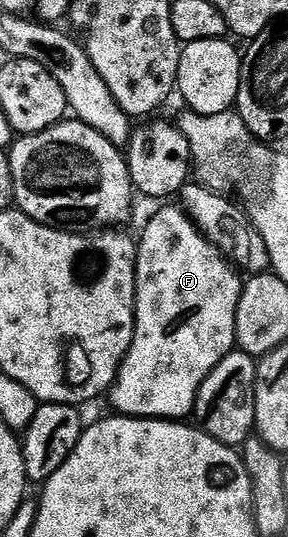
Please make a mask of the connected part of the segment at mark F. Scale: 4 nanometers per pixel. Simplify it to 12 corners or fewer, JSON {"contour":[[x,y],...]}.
{"contour":[[175,206],[137,239],[108,399],[182,420],[236,346],[244,278]]}

